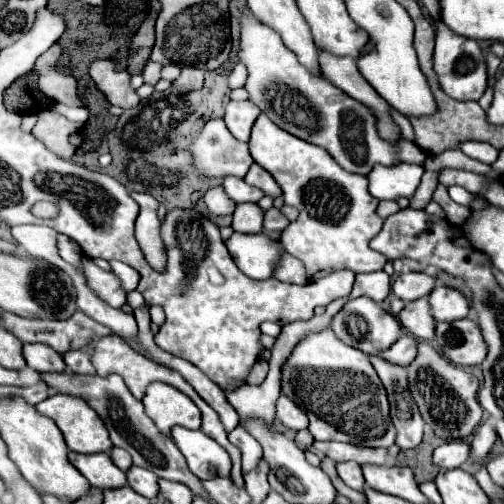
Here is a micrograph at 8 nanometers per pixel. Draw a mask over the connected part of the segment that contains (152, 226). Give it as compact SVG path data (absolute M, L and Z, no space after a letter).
M132 193L134 201L140 205L140 215L136 219L136 237L144 251L146 261L162 271L166 267L166 251L160 239L160 219L156 215L158 201L148 193Z

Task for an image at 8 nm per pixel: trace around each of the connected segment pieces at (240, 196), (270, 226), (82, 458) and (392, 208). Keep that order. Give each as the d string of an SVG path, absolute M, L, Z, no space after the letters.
M226 177L224 179L224 189L230 195L230 199L234 199L236 203L256 203L264 197L262 191L258 191L258 187L252 187L248 183L244 183L244 179L236 179L236 177Z
M272 207L266 211L266 219L264 219L264 231L272 233L272 231L282 231L284 227L288 227L288 219L282 215L280 209Z
M70 451L68 453L70 463L98 489L106 487L124 487L126 485L126 473L120 471L108 453L92 453L92 455L80 455Z
M382 200L378 205L376 212L385 220L388 216L398 212L399 210L400 207L395 201Z

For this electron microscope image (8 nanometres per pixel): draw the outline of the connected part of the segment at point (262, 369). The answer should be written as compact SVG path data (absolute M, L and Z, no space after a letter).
M258 361L258 363L252 367L252 371L250 371L246 383L260 385L260 383L266 379L266 373L268 373L268 363L266 363L266 361Z

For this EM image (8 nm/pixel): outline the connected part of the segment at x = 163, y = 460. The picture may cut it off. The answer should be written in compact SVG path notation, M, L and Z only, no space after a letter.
M64 371L64 373L40 373L40 379L46 385L50 385L56 393L76 395L76 397L84 399L104 421L106 429L110 431L110 439L112 439L114 447L126 449L132 455L134 465L150 469L162 479L180 481L180 483L188 485L192 489L192 493L210 499L208 493L204 491L204 487L200 485L200 479L188 471L186 459L178 451L174 441L168 435L160 433L156 425L152 425L152 419L148 419L148 415L144 413L142 401L136 399L132 393L128 393L128 387L120 375L98 377L98 375L70 375Z

